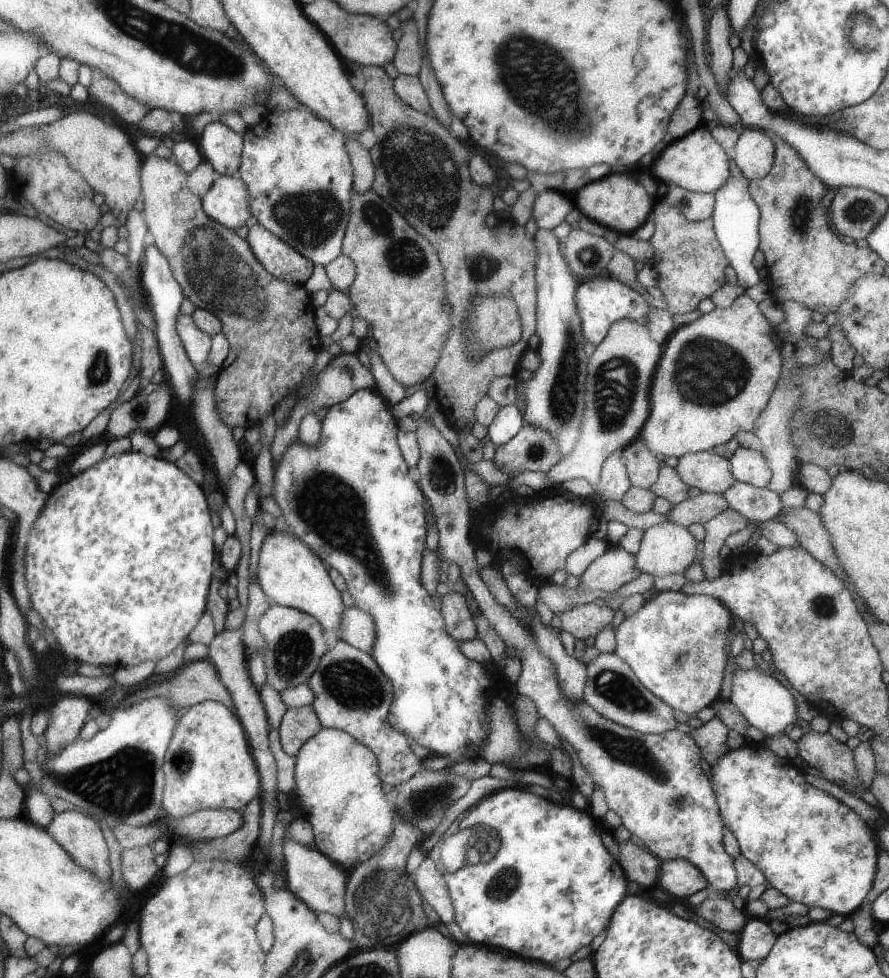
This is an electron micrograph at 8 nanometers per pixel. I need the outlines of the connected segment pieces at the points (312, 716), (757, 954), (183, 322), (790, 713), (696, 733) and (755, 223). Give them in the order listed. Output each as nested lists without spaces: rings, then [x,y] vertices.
[[[312,705],[288,707],[278,728],[284,752],[296,757],[302,745],[322,727]]]
[[[764,917],[745,922],[738,936],[737,952],[744,961],[749,959],[763,960],[772,950],[777,939],[777,935]]]
[[[178,311],[177,331],[188,358],[197,367],[205,366],[212,350],[212,338],[202,331],[193,316]]]
[[[738,667],[728,686],[727,698],[732,701],[744,715],[750,725],[762,730],[766,737],[777,736],[784,733],[784,729],[794,723],[796,715],[796,702],[789,690],[780,681],[772,677],[771,672],[761,667],[744,669]]]
[[[716,715],[709,722],[702,723],[700,727],[692,728],[690,736],[698,742],[704,760],[712,766],[728,750],[726,746],[728,733],[729,728]]]
[[[732,177],[713,193],[716,195],[716,208],[713,210],[713,227],[717,233],[722,250],[729,255],[730,268],[737,274],[738,284],[746,290],[756,286],[761,280],[766,279],[765,273],[756,269],[752,258],[756,250],[763,248],[763,240],[759,234],[759,211],[758,202],[752,197],[749,190],[750,180],[746,177]]]

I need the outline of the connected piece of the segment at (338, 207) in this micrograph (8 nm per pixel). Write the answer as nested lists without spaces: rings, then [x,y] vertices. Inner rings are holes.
[[[292,109],[270,113],[244,134],[241,166],[236,172],[248,187],[253,221],[285,240],[314,264],[326,266],[342,254],[345,232],[352,212],[353,163],[345,146],[346,135],[310,110]]]

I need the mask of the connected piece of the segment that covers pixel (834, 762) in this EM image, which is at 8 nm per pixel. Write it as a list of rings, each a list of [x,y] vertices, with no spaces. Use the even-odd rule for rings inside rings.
[[[811,729],[802,735],[797,745],[798,761],[817,768],[829,781],[841,788],[852,785],[860,790],[869,790],[859,782],[854,751],[829,732],[819,733]]]

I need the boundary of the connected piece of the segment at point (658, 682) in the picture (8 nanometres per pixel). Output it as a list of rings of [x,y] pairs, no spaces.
[[[661,591],[615,631],[616,653],[633,668],[640,682],[674,710],[695,716],[718,701],[726,670],[726,630],[732,624],[728,607],[708,595]]]

